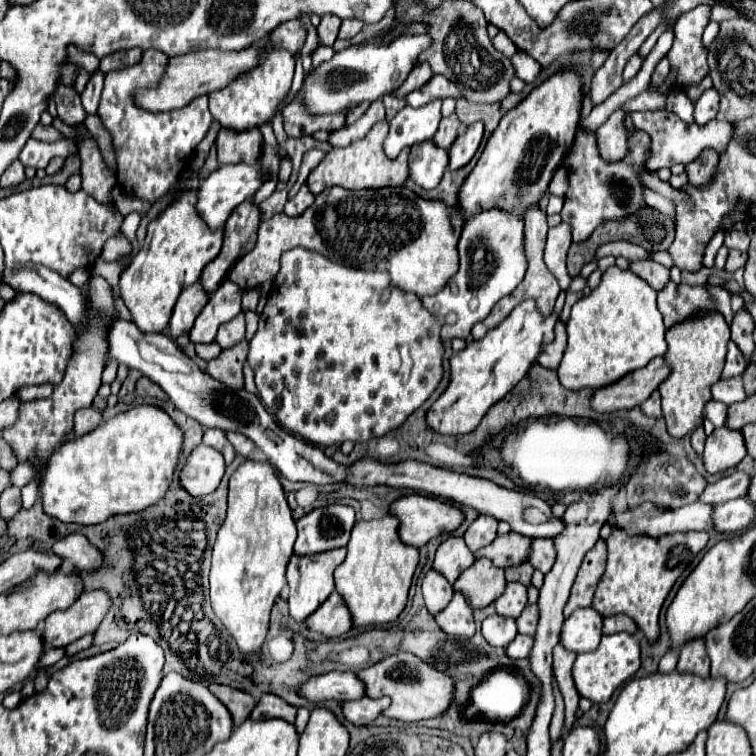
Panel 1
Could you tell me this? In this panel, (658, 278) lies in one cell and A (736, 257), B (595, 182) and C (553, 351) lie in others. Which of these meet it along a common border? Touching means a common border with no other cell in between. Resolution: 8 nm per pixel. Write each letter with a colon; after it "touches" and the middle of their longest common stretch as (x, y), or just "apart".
A: apart
B: apart
C: apart

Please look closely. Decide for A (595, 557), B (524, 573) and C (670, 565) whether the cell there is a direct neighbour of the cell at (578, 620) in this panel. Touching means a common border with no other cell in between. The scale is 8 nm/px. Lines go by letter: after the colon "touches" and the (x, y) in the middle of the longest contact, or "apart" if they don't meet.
A: touches (577, 608)
B: apart
C: touches (596, 611)

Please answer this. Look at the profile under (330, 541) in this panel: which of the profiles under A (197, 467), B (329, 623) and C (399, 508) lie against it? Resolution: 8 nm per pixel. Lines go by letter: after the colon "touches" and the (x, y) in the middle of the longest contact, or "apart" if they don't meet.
A: apart
B: apart
C: apart

